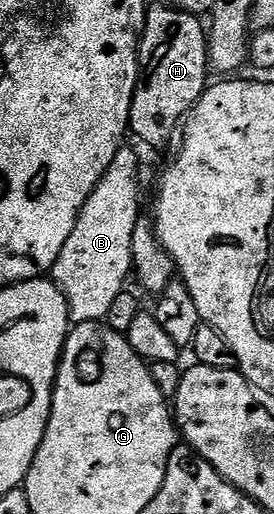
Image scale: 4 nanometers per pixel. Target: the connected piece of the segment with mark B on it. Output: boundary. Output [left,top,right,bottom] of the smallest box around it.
[51,146,142,325]

